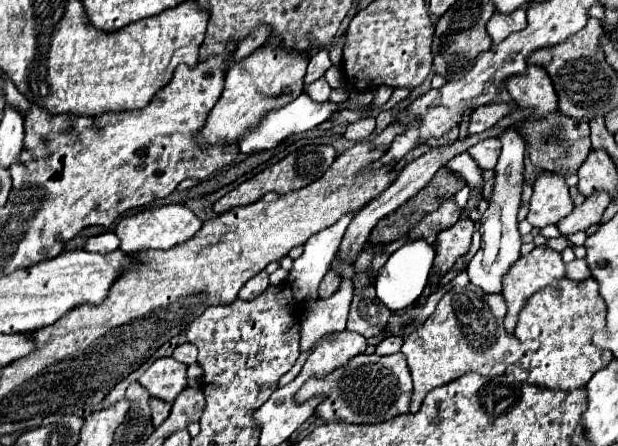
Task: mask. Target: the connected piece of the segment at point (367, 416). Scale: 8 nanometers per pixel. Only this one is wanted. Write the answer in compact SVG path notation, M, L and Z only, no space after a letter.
M401 353L395 355L355 355L343 367L323 375L323 377L309 377L299 391L295 393L295 401L303 403L313 397L321 397L323 401L315 407L315 415L321 417L325 423L379 423L401 413L409 413L411 403L411 375L407 361Z

